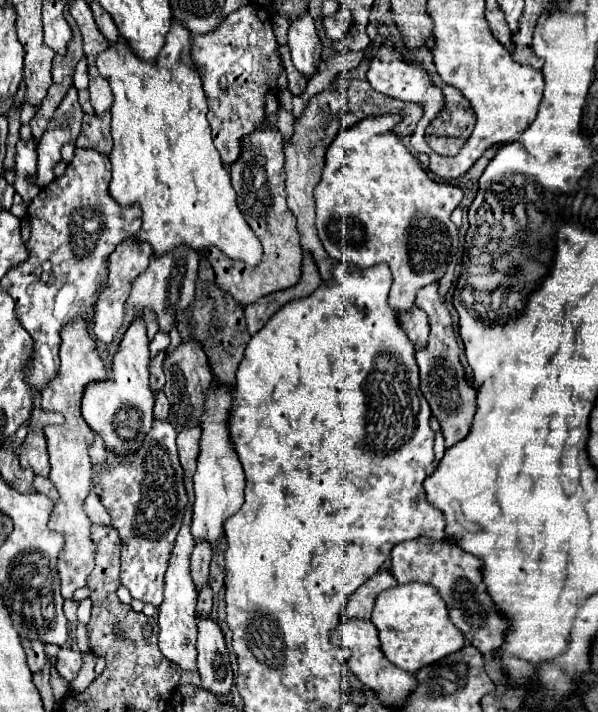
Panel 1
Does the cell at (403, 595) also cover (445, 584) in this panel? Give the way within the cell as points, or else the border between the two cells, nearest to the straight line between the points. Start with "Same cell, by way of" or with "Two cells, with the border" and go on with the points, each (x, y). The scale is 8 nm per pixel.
Two cells, with the border (397, 585), (409, 584), (410, 582), (432, 585), (446, 603), (450, 620), (456, 625), (456, 628), (460, 629), (461, 635), (464, 635), (466, 642)

